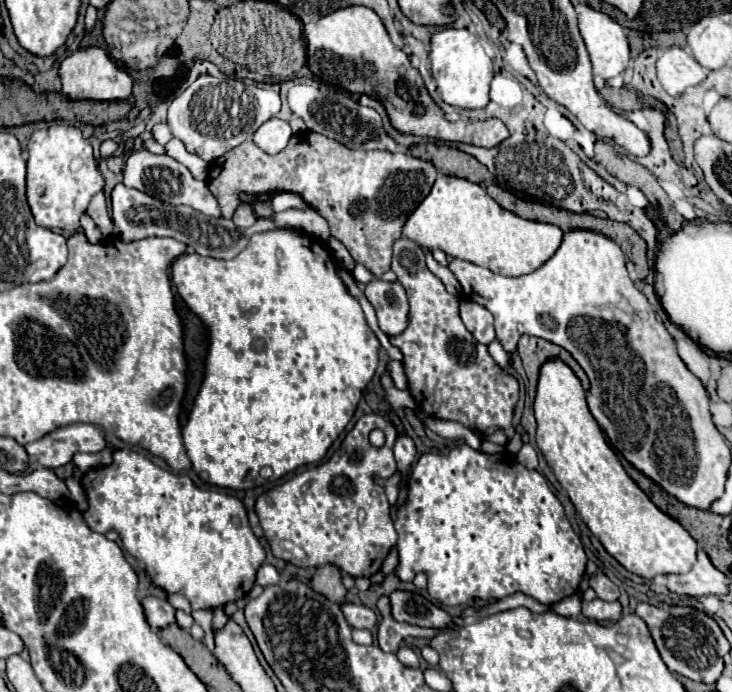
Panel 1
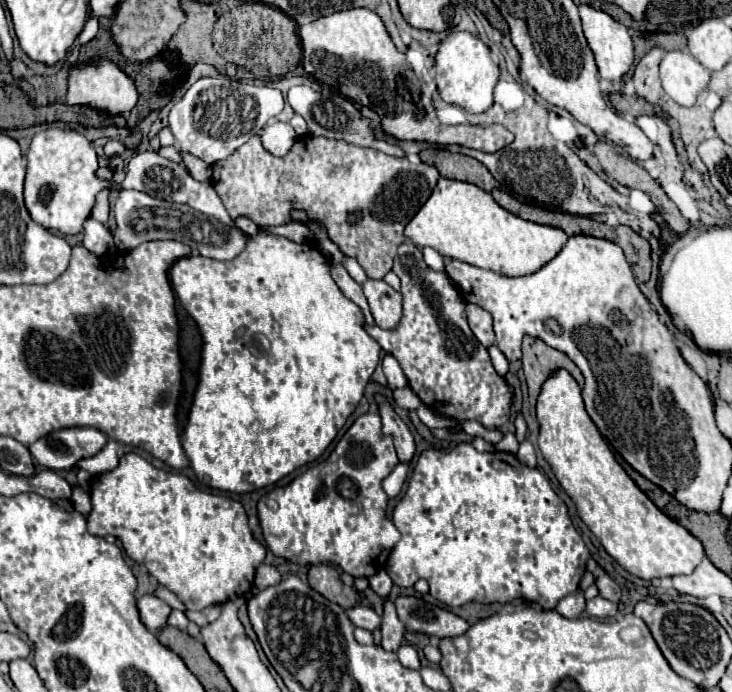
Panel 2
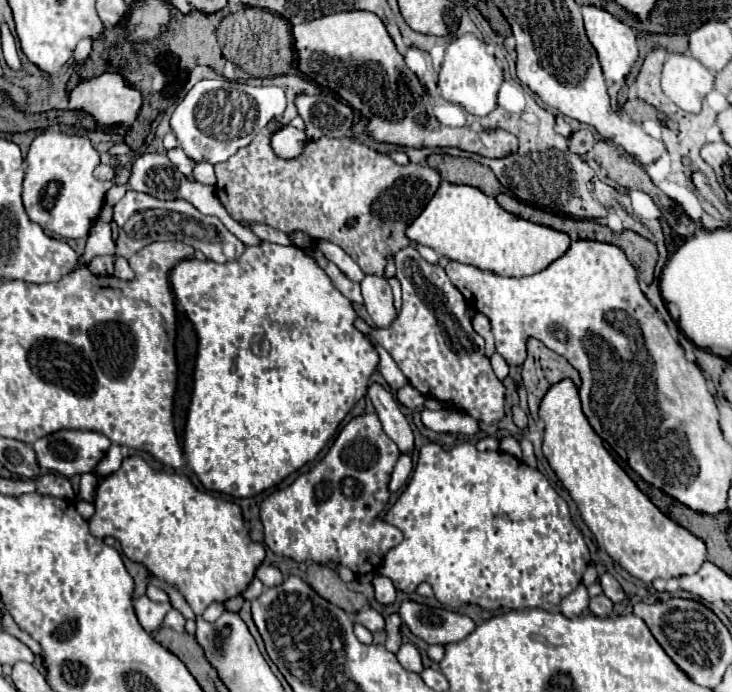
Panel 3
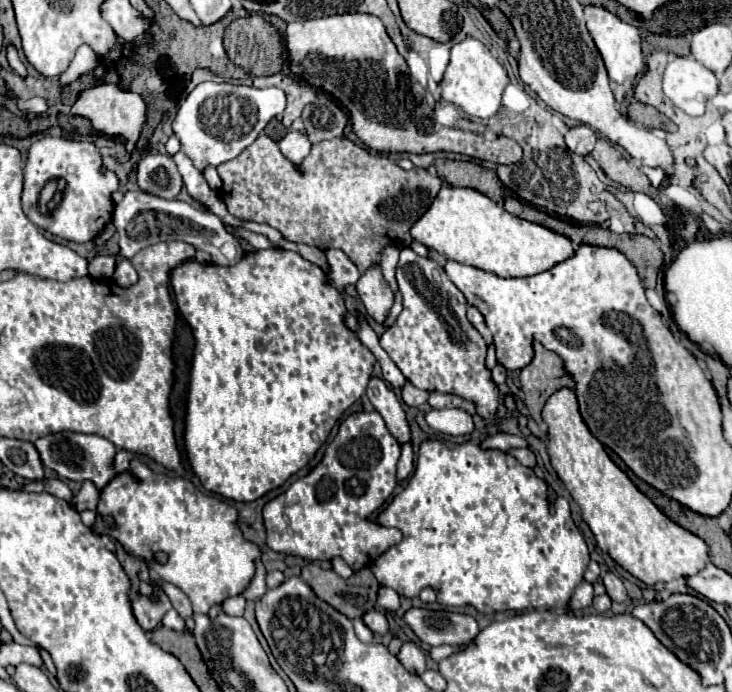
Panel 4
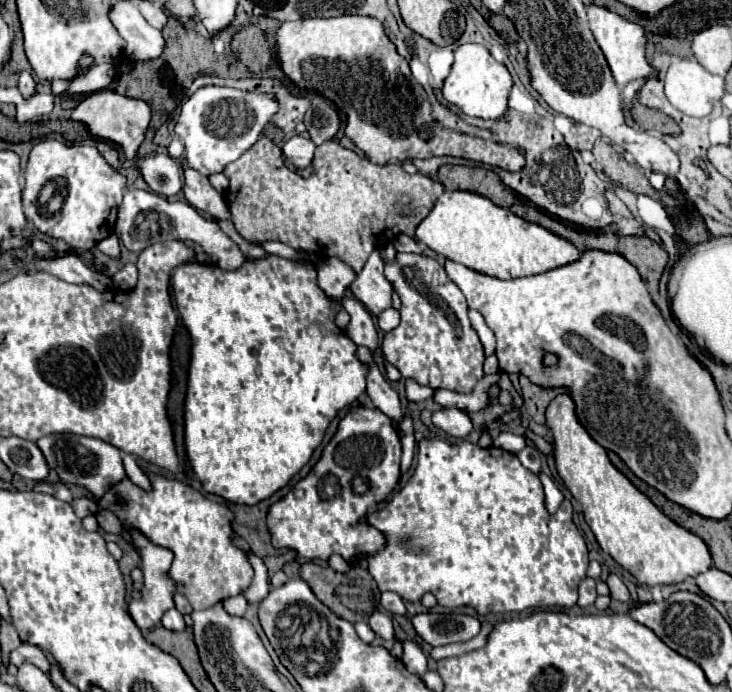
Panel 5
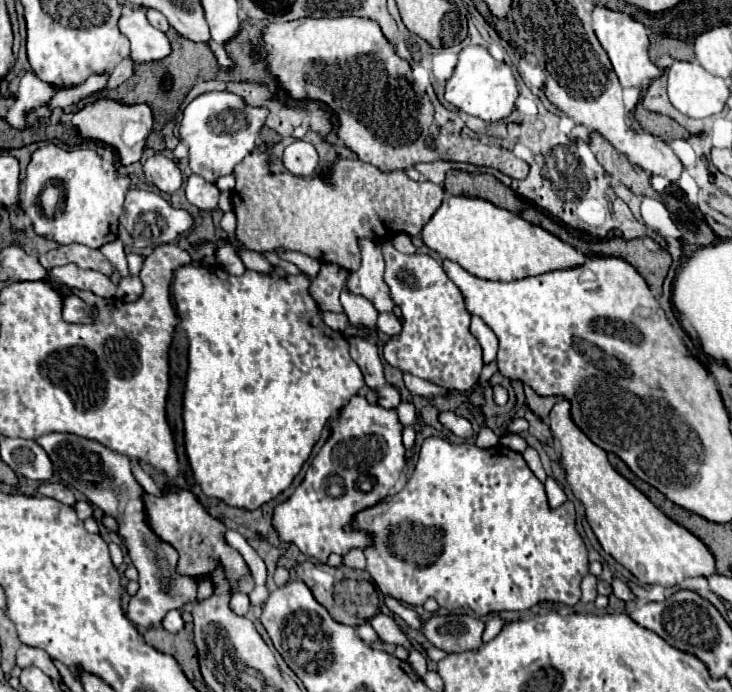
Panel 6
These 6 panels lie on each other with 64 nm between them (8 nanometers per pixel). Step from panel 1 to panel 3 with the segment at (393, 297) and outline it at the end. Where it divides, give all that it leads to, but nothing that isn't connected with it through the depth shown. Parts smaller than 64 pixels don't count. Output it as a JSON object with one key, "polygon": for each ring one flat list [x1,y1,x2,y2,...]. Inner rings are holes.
{"polygon":[[370,274,360,282,360,288,362,288,362,296,364,296,364,306,370,314,370,318,374,320,374,324,378,328,388,328,398,314,394,308,394,302,392,302,390,284,384,278]]}

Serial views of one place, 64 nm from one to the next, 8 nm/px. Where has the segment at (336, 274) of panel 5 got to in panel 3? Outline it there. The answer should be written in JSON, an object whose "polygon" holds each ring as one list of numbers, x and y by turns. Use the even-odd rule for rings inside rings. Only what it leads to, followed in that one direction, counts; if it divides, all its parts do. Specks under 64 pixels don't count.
{"polygon":[[326,242,326,258,328,258,330,262,334,262,334,264,340,268,340,272,346,274,350,280,360,282,360,280,364,278,364,274,360,272,360,266,358,266,340,246]]}

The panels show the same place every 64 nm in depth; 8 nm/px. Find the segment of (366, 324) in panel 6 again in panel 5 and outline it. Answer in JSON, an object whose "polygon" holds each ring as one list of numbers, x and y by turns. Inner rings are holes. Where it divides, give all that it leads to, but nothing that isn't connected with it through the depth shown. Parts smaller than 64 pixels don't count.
{"polygon":[[344,296,344,310,350,314,350,324,346,326,346,334,354,344,364,344,378,352,378,336,372,322,372,312,356,298]]}

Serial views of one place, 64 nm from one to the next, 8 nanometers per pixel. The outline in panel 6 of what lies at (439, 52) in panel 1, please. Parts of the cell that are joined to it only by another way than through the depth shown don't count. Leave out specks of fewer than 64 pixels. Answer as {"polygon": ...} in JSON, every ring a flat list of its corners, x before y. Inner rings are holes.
{"polygon":[[466,46,460,52,456,70,446,82,446,100,470,116,478,116,488,122,508,118,514,112,518,98,516,78,506,62,498,62,484,46]]}

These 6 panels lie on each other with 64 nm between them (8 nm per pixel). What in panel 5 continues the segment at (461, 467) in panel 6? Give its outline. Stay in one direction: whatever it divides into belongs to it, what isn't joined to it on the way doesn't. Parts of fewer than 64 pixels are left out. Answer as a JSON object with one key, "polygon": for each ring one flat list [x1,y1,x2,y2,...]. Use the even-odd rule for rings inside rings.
{"polygon":[[424,438,418,444,416,470,408,484,384,506,370,512,366,522,386,536,386,546,368,556,368,572,382,592,380,604,390,614,406,616,402,598,418,602,426,592,432,592,440,606,472,606,482,616,520,612,532,606,570,608,578,600,578,584,588,570,586,542,572,522,570,500,564,500,560,510,550,514,544,506,540,478,524,468,516,454,502,448,480,448,466,440,452,444,440,438]]}

